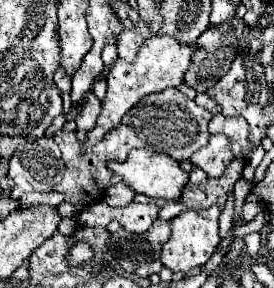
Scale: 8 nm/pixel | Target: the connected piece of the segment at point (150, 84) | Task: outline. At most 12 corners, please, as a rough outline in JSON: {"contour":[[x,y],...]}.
{"contour":[[152,36],[108,72],[102,112],[82,152],[146,94],[176,88],[196,46]]}

